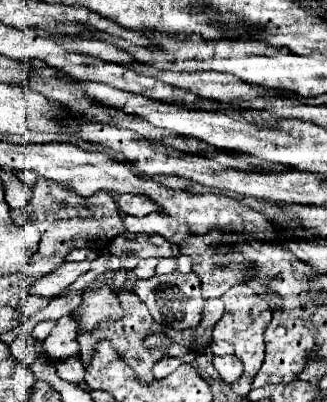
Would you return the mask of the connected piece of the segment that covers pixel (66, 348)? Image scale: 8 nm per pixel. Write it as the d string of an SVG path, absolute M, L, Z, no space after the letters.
M72 315L58 319L52 333L44 339L44 347L46 347L46 355L54 361L62 361L70 355L80 353L80 347L76 341L76 323Z

